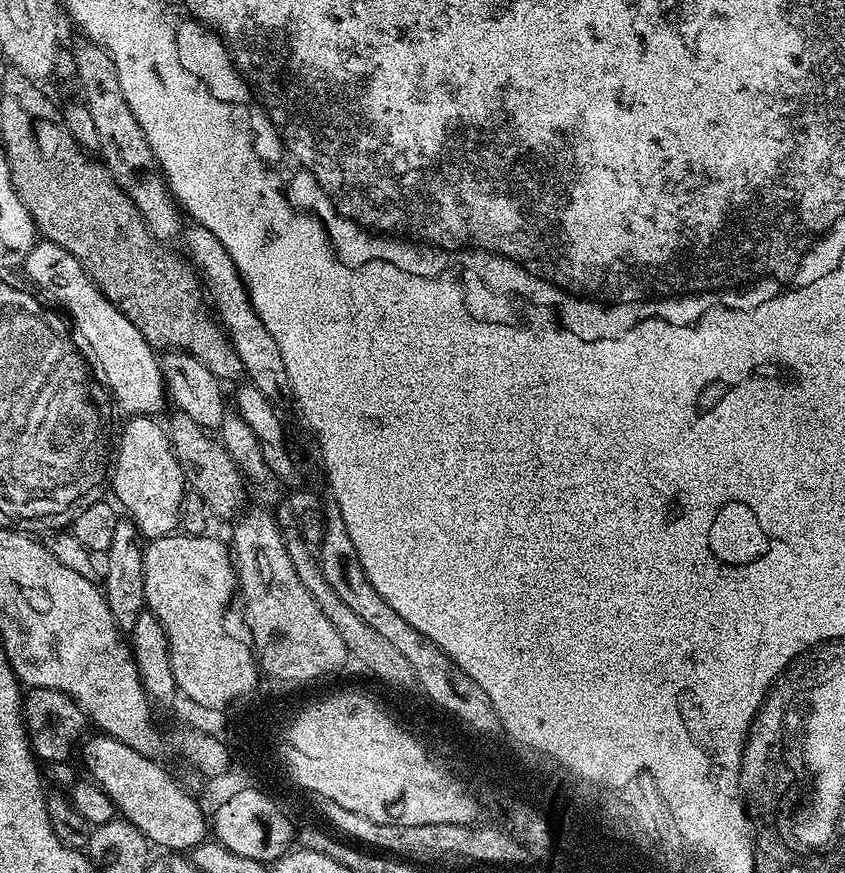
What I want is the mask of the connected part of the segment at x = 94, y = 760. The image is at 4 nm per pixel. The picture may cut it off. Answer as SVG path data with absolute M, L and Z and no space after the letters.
M89 735L82 744L84 768L88 771L85 773L90 774L91 779L96 780L98 786L102 786L102 790L106 790L106 794L114 802L117 813L134 826L138 826L138 830L142 830L142 834L148 839L149 845L156 847L157 844L160 848L166 848L162 850L184 854L206 839L206 812L204 816L199 802L156 761L156 758L138 754L138 750L130 750L130 746L118 742L112 736L95 735L92 737Z

